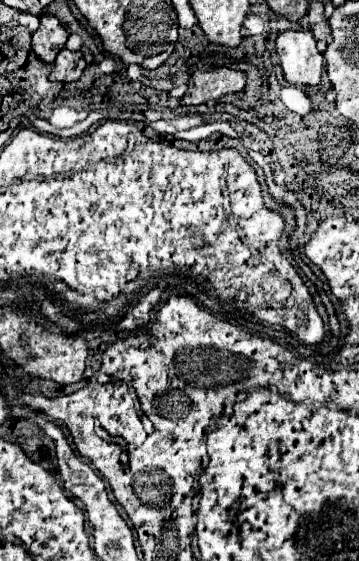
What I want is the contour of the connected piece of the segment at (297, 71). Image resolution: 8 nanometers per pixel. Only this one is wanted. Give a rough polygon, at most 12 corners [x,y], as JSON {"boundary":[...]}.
{"boundary":[[312,32],[276,38],[290,84],[318,86],[324,58]]}

